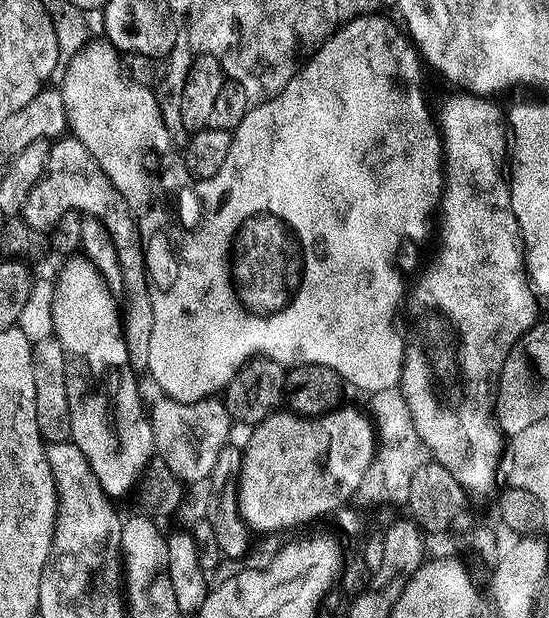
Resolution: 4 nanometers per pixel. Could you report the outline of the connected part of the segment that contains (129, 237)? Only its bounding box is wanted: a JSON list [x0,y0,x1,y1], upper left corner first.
[21,137,153,373]

